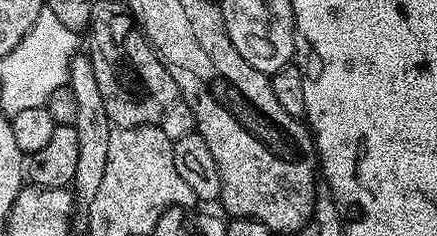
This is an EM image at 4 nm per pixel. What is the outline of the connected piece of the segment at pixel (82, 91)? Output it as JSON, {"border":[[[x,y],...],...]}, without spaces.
{"border":[[[77,53],[69,63],[67,87],[74,93],[74,101],[78,105],[78,121],[75,128],[78,133],[78,166],[74,172],[74,198],[76,206],[86,209],[94,201],[98,189],[102,185],[102,177],[106,173],[106,152],[110,149],[110,137],[114,125],[106,113],[106,105],[102,101],[102,93],[98,89],[98,80],[94,78],[94,65],[87,54]]]}

